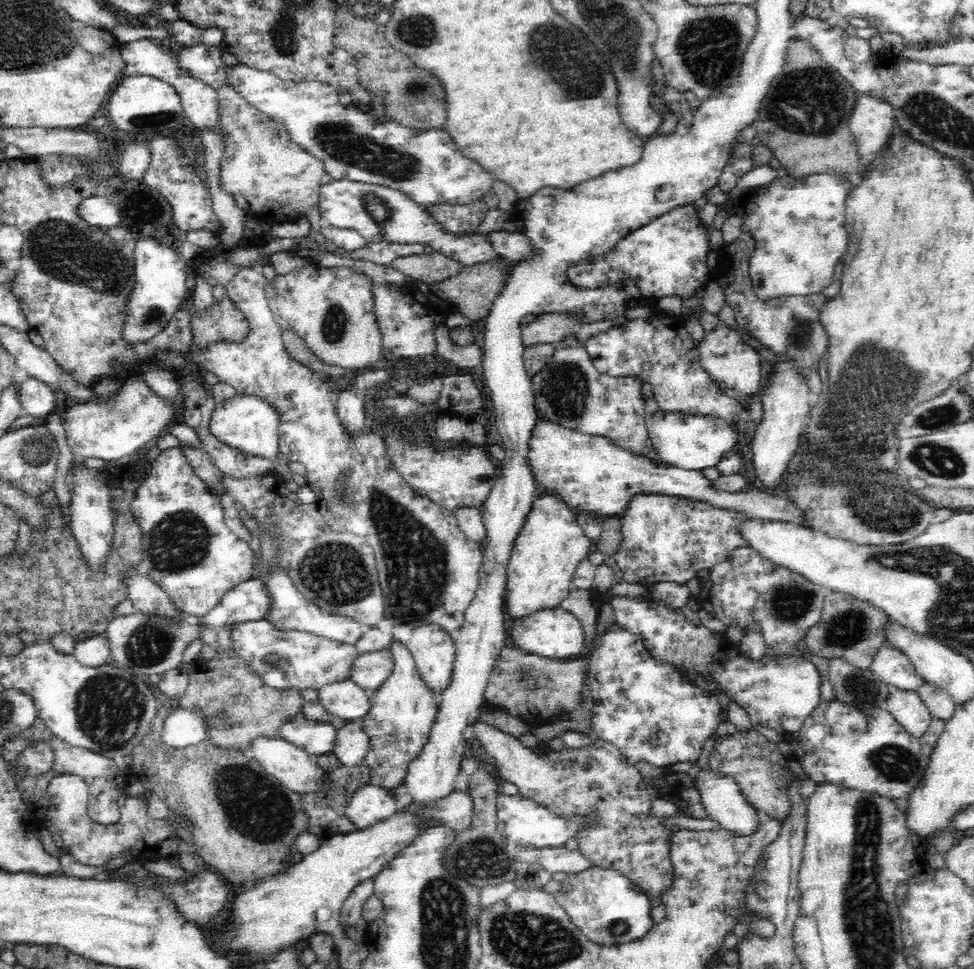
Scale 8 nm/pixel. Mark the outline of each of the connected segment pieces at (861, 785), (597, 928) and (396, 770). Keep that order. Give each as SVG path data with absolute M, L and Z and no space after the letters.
M838 699L820 702L814 713L803 722L802 728L792 733L791 741L794 749L792 758L800 762L808 778L816 784L830 781L868 793L881 794L892 800L907 796L918 784L929 761L929 757L922 754L919 738L908 734L886 707L874 706L864 710Z
M590 866L577 874L568 873L561 886L556 893L557 902L591 942L608 946L628 944L646 936L654 926L649 897L616 870Z
M393 641L390 647L396 660L396 669L382 686L374 690L370 710L358 720L370 735L369 749L363 758L363 763L370 767L368 780L392 790L406 782L410 764L426 746L438 714L439 699L426 688L405 644Z

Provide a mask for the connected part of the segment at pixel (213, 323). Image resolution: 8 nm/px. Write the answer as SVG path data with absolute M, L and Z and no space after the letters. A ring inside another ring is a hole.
M224 296L190 315L190 328L194 348L206 348L218 341L239 341L249 331L245 314L238 309L234 299Z

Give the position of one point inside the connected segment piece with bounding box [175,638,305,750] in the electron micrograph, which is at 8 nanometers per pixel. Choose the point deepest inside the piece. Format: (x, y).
(241, 706)

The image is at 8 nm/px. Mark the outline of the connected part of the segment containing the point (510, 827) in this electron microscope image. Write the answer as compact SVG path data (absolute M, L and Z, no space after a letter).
M500 792L497 796L497 819L498 832L509 845L556 848L565 845L570 838L578 836L582 830L596 828L600 816L598 816L598 810L592 810L590 814L582 814L582 816L573 814L571 817L562 817L562 815L554 814L550 807L534 802L520 793L508 796Z

